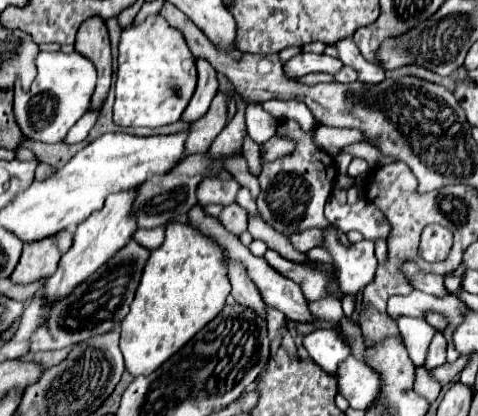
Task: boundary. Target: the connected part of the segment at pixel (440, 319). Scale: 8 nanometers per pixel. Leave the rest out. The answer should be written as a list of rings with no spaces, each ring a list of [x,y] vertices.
[[[427,312],[425,314],[425,322],[431,326],[431,328],[435,328],[437,332],[445,332],[445,328],[447,328],[447,318],[443,316],[443,314],[437,314],[437,312]]]

